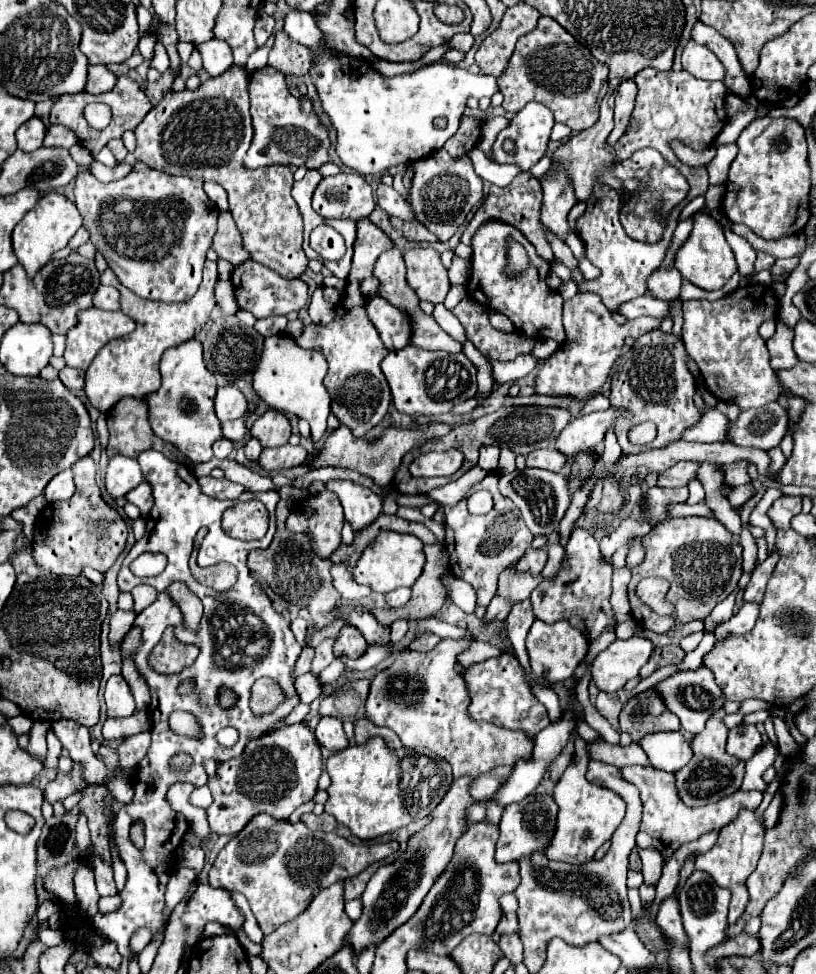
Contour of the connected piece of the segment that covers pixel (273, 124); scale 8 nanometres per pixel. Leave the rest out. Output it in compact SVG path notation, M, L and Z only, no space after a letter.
M273 66L259 68L251 72L249 78L249 96L251 96L251 116L253 116L253 142L245 156L247 168L283 164L283 166L305 166L317 170L329 162L329 130L321 124L319 116L313 110L313 100L309 96L295 98L287 92L285 76Z

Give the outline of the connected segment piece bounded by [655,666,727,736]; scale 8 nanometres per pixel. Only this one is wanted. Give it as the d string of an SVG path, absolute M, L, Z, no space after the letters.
M701 666L699 670L693 672L677 672L675 676L663 680L661 684L655 686L659 690L659 694L663 696L667 708L679 716L681 720L681 728L685 732L689 732L691 736L695 736L697 732L701 732L705 728L705 722L715 716L721 714L723 706L725 706L725 694L721 692L721 688L717 686L717 682L713 680L713 672L709 672L709 668Z

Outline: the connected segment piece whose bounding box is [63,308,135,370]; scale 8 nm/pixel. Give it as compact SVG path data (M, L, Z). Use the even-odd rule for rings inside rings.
M87 308L77 314L77 324L67 332L65 362L71 368L87 368L99 348L109 340L121 338L135 330L135 322L121 310L105 312L99 308Z

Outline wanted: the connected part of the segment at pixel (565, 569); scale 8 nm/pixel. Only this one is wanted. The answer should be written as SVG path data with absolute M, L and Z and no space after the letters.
M577 526L571 532L571 538L567 542L567 554L569 558L563 560L557 578L543 580L533 590L531 594L533 612L543 622L567 620L571 626L581 630L589 640L595 640L613 622L613 610L609 604L613 568L605 564L599 552L599 542L593 538L593 534L589 534L581 526Z

